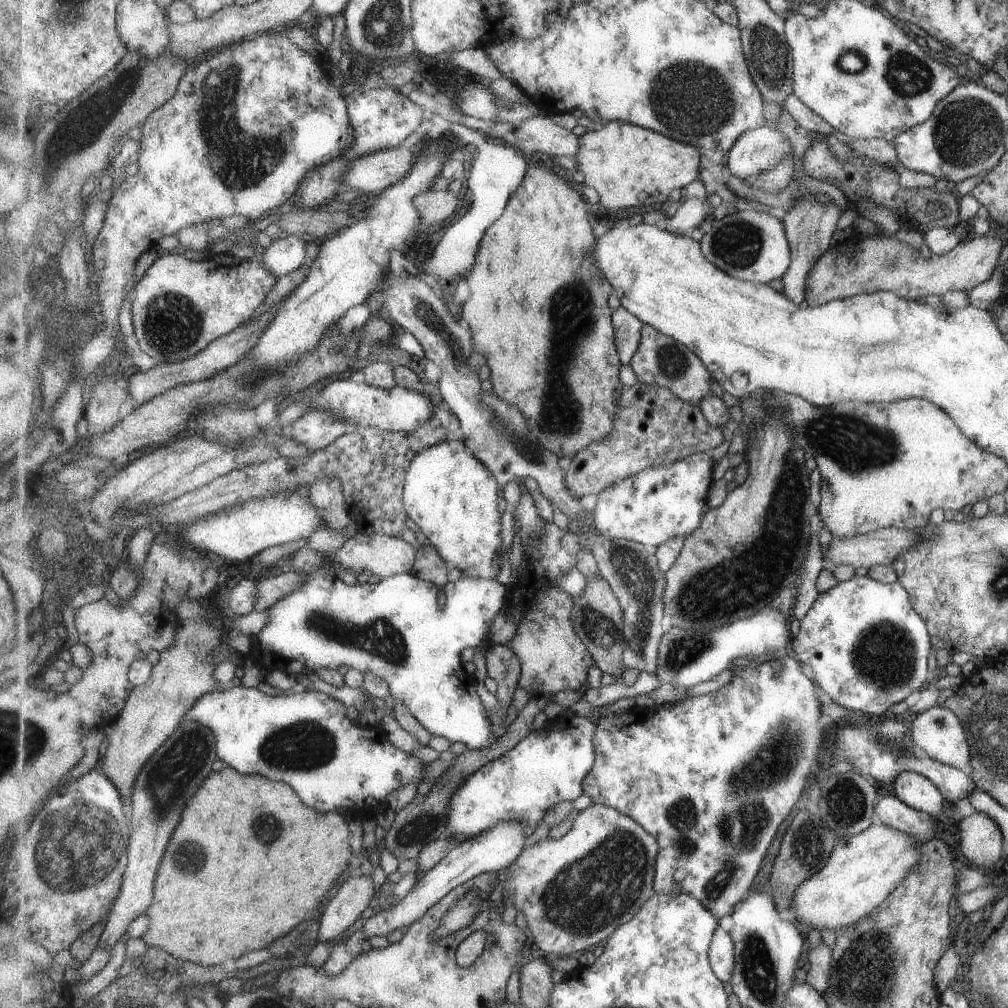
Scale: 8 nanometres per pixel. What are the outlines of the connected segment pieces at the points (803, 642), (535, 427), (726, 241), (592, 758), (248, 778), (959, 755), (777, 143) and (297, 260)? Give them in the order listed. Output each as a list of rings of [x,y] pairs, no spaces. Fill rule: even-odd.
[[[853,577],[837,583],[818,595],[812,607],[802,618],[798,635],[793,638],[791,651],[814,673],[814,681],[832,702],[846,709],[881,718],[889,706],[903,700],[909,692],[921,688],[927,680],[927,654],[931,637],[924,619],[911,605],[904,585],[897,582],[881,584],[869,577]]]
[[[535,160],[535,163],[532,161],[519,190],[507,203],[503,216],[487,230],[487,234],[481,242],[477,262],[475,262],[475,266],[473,266],[469,278],[467,278],[468,288],[471,290],[471,300],[466,302],[460,312],[461,320],[468,323],[469,328],[473,330],[475,350],[481,352],[481,354],[487,354],[487,360],[489,360],[487,364],[489,364],[491,374],[493,374],[493,376],[490,375],[493,394],[510,405],[518,406],[521,409],[521,412],[525,415],[528,429],[547,450],[557,453],[561,457],[569,456],[572,459],[583,449],[587,449],[590,444],[609,438],[614,429],[614,418],[620,409],[620,398],[627,389],[620,379],[620,372],[624,363],[620,359],[616,345],[616,328],[612,319],[614,311],[609,306],[609,296],[615,292],[611,282],[591,256],[591,252],[595,250],[597,238],[595,238],[593,228],[589,224],[590,217],[589,210],[587,210],[587,201],[585,201],[578,183],[567,184],[566,179],[563,180],[555,172],[548,171],[537,160]]]
[[[747,209],[735,211],[722,219],[715,219],[710,231],[705,233],[700,240],[704,255],[715,263],[721,270],[728,272],[731,276],[744,281],[751,281],[759,284],[769,284],[771,280],[782,277],[791,266],[792,249],[786,232],[783,219],[772,215],[767,209],[758,211]]]
[[[565,709],[559,722],[567,722],[567,728],[555,728],[546,735],[531,731],[513,750],[496,761],[487,763],[464,780],[464,784],[452,794],[449,803],[448,830],[453,839],[461,839],[461,842],[472,839],[507,821],[526,823],[533,831],[544,820],[550,808],[565,801],[572,802],[584,793],[584,780],[596,763],[597,721],[591,722],[587,717],[580,717],[572,712],[571,716],[567,716]]]
[[[229,765],[220,771],[213,771],[205,779],[197,794],[190,798],[182,812],[177,828],[172,832],[168,842],[169,846],[165,849],[157,875],[154,899],[152,905],[145,912],[150,917],[148,929],[142,936],[145,942],[151,949],[155,947],[163,949],[178,959],[191,961],[198,965],[210,967],[211,965],[230,964],[257,948],[269,946],[269,942],[285,936],[300,922],[314,919],[317,915],[323,914],[325,907],[322,906],[322,902],[353,858],[353,850],[349,844],[351,830],[349,830],[349,822],[343,816],[345,815],[339,814],[337,811],[315,812],[313,808],[303,804],[303,800],[297,796],[296,788],[285,781],[274,781],[257,773],[244,775]]]
[[[933,706],[918,714],[910,728],[910,737],[913,742],[922,748],[930,759],[938,763],[949,765],[959,770],[967,770],[971,764],[971,753],[968,749],[967,737],[960,719],[951,709],[943,706]]]
[[[765,125],[764,127],[745,131],[737,139],[733,148],[728,152],[727,166],[733,175],[742,180],[747,180],[749,176],[756,176],[757,178],[762,172],[774,169],[782,161],[782,158],[791,153],[792,150],[793,144],[791,144],[787,134]]]
[[[299,233],[290,236],[283,235],[271,246],[265,248],[260,258],[277,277],[289,274],[308,262],[306,256],[309,241],[308,236]]]

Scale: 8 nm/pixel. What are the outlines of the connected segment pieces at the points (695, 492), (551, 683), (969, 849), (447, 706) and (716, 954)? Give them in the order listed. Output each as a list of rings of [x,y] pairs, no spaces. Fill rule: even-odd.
[[[706,451],[672,465],[658,465],[616,482],[598,494],[594,532],[605,539],[627,539],[658,547],[676,536],[689,536],[700,527],[713,484],[713,458]]]
[[[558,586],[539,591],[523,614],[523,623],[517,627],[516,635],[507,644],[521,659],[519,688],[523,688],[529,697],[552,695],[565,689],[582,692],[585,686],[589,688],[588,676],[596,667],[596,660],[575,630],[573,605],[574,596]]]
[[[983,813],[963,817],[957,826],[961,854],[975,868],[990,872],[1001,858],[1002,832],[998,824]]]
[[[326,563],[322,567],[319,567],[317,571],[310,574],[310,579],[302,586],[301,590],[287,595],[284,599],[281,599],[277,604],[274,604],[269,608],[269,617],[267,624],[261,629],[254,637],[252,655],[257,656],[263,664],[264,678],[268,672],[276,670],[282,670],[290,675],[314,673],[319,675],[321,671],[325,669],[337,669],[341,668],[343,664],[351,669],[357,669],[364,674],[367,671],[374,672],[377,676],[383,677],[390,684],[392,696],[395,700],[401,701],[409,710],[421,721],[421,724],[430,730],[433,735],[441,736],[449,740],[449,742],[463,742],[467,746],[467,750],[475,749],[488,749],[491,745],[496,743],[498,738],[493,736],[491,732],[491,722],[489,722],[490,713],[485,710],[485,704],[481,702],[479,694],[477,694],[477,683],[475,683],[475,675],[468,674],[463,668],[462,652],[465,649],[479,648],[483,644],[485,638],[490,633],[491,627],[494,625],[497,615],[507,606],[508,600],[508,585],[499,583],[496,579],[476,579],[473,577],[463,576],[458,581],[447,583],[441,586],[446,596],[444,608],[439,608],[439,590],[441,587],[438,584],[424,581],[423,579],[416,577],[412,572],[402,575],[395,575],[383,580],[380,580],[376,584],[355,584],[349,586],[345,584],[341,578],[337,578],[337,570],[335,564]]]
[[[721,926],[716,928],[712,945],[710,946],[710,963],[715,974],[723,981],[731,984],[736,967],[735,943],[730,932],[725,932]]]

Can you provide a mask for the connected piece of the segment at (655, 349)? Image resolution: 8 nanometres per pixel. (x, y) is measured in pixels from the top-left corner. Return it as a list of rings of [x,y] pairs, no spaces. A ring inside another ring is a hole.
[[[646,324],[643,327],[640,345],[630,364],[635,369],[639,381],[672,390],[686,403],[700,406],[703,399],[711,395],[714,378],[701,357],[697,356],[693,349],[657,330],[653,325]]]

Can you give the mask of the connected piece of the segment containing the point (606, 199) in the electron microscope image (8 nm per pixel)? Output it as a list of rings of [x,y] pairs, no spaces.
[[[611,121],[600,130],[580,134],[580,152],[576,157],[579,163],[579,184],[592,186],[599,194],[601,203],[607,209],[651,208],[670,200],[674,188],[683,189],[693,180],[700,178],[701,155],[703,150],[695,145],[682,143],[653,129],[646,129],[623,121]]]

